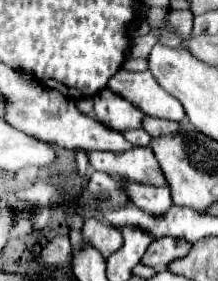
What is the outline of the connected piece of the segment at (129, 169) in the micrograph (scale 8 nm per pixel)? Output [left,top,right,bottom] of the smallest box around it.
[89,147,165,185]

